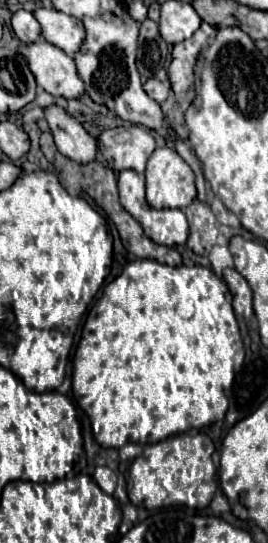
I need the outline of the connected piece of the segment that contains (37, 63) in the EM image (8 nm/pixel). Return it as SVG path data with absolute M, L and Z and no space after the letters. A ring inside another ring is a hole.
M41 39L33 45L23 45L21 53L27 57L37 85L53 97L79 99L85 93L73 57L63 53L59 47Z

